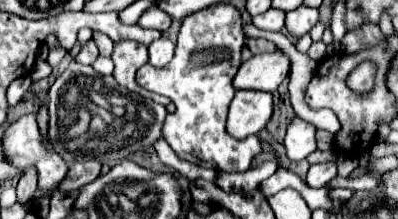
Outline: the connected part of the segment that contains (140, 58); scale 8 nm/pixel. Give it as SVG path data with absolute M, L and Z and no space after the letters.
M115 41L115 47L113 47L113 53L111 53L111 59L115 63L115 69L113 69L113 77L119 85L127 87L129 91L135 91L139 95L147 95L149 99L153 99L155 103L161 103L161 105L167 105L171 99L163 97L163 95L157 95L157 93L149 93L149 91L143 91L143 87L139 87L135 83L135 71L145 65L149 61L147 57L147 47L137 43L137 41Z

